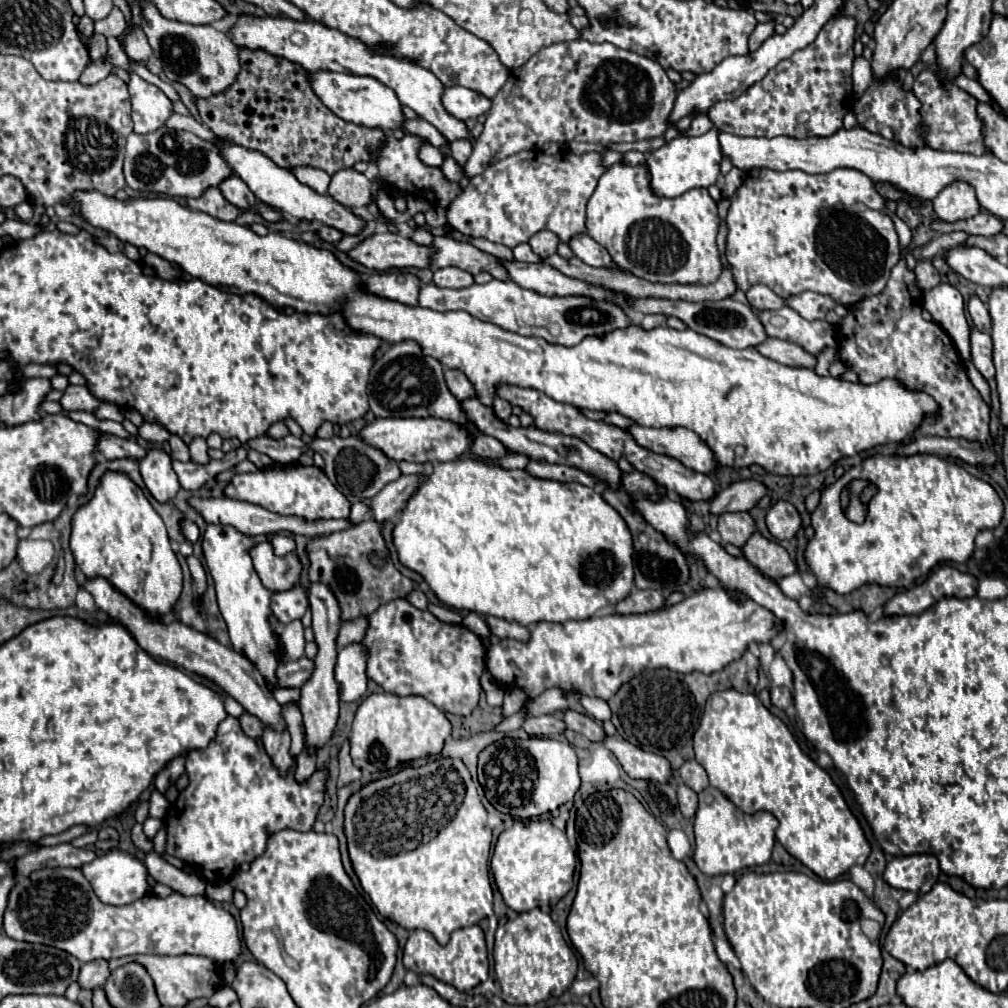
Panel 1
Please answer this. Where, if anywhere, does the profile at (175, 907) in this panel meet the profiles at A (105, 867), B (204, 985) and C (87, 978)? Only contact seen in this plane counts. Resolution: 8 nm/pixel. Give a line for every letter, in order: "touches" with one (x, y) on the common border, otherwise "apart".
A: touches (104, 901)
B: touches (179, 954)
C: touches (95, 959)

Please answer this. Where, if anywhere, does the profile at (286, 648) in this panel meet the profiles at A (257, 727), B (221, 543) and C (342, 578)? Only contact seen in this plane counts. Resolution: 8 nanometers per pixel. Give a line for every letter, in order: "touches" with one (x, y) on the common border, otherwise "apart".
A: apart
B: touches (278, 647)
C: apart

